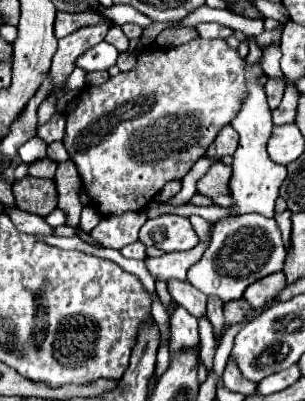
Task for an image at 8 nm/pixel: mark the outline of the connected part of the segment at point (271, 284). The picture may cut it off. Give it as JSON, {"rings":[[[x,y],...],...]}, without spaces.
{"rings":[[[276,271],[276,273],[272,273],[272,277],[264,277],[264,281],[252,283],[252,285],[246,289],[244,299],[248,299],[252,307],[260,309],[260,307],[264,307],[266,303],[274,301],[274,299],[282,293],[284,287],[286,287],[286,275],[284,275],[282,271]]]}

